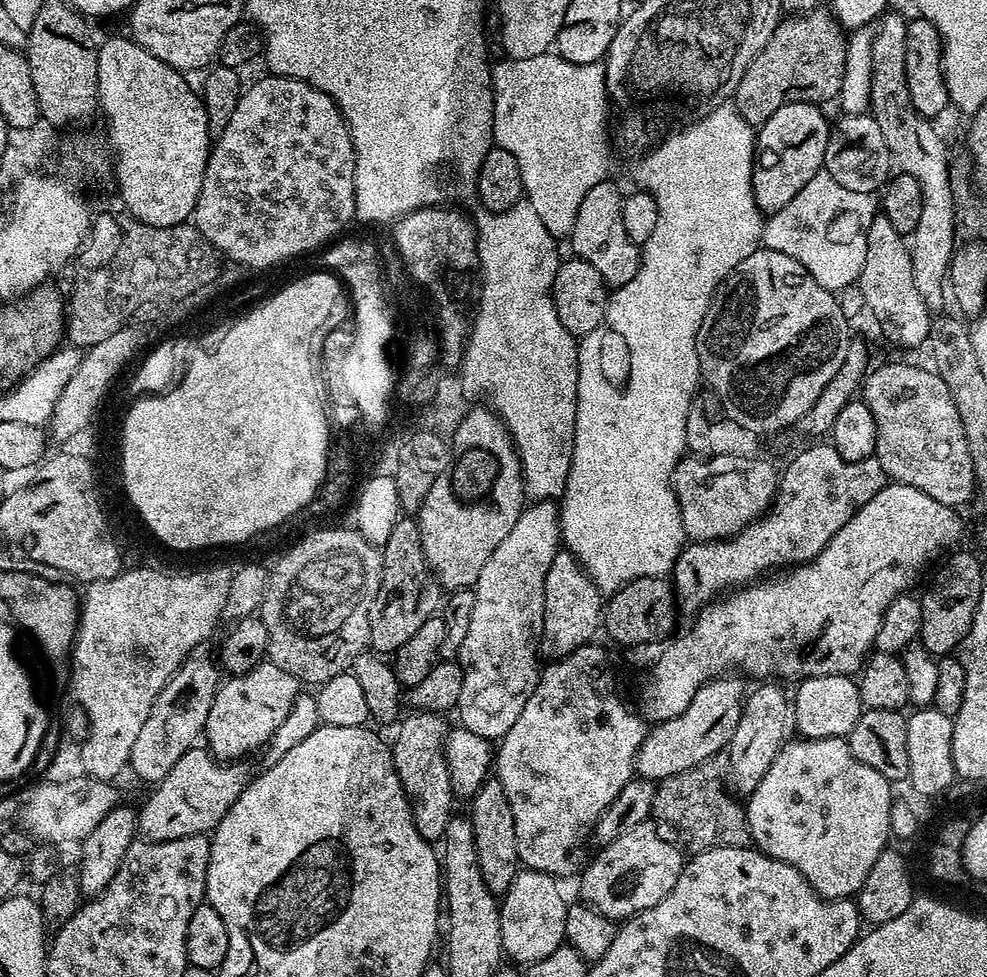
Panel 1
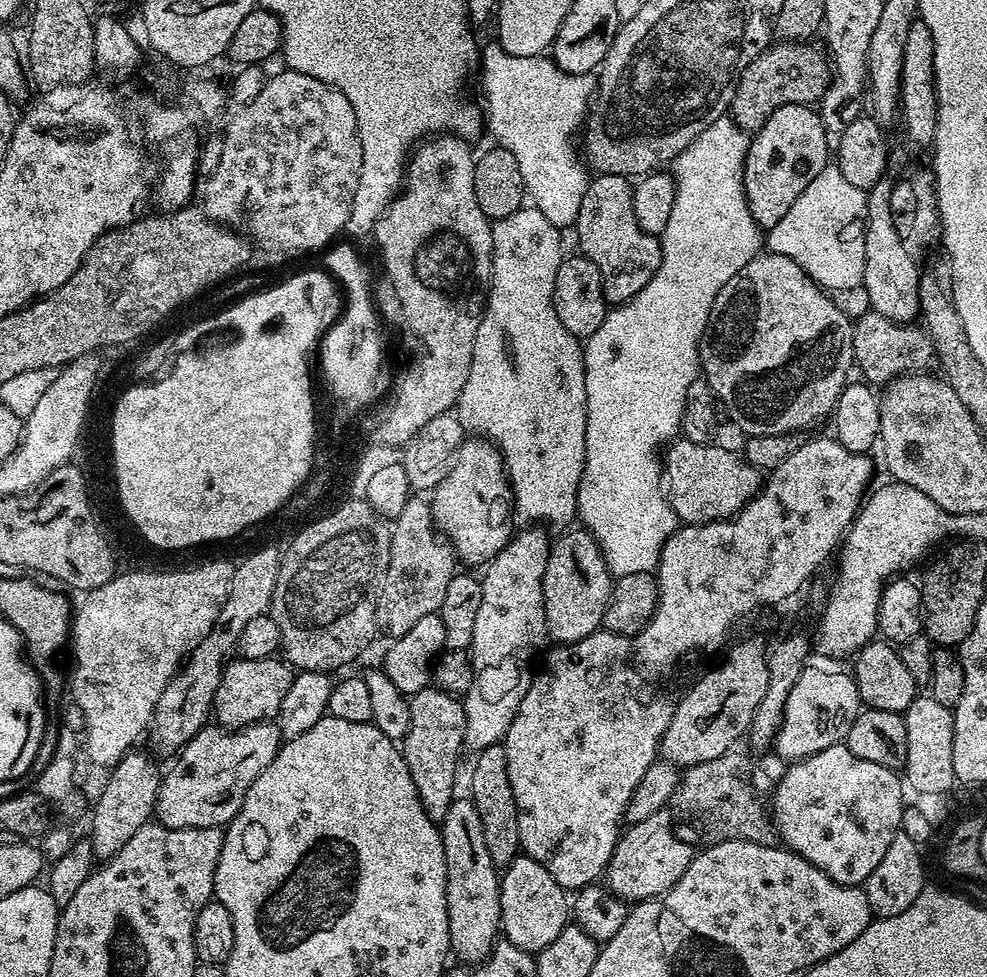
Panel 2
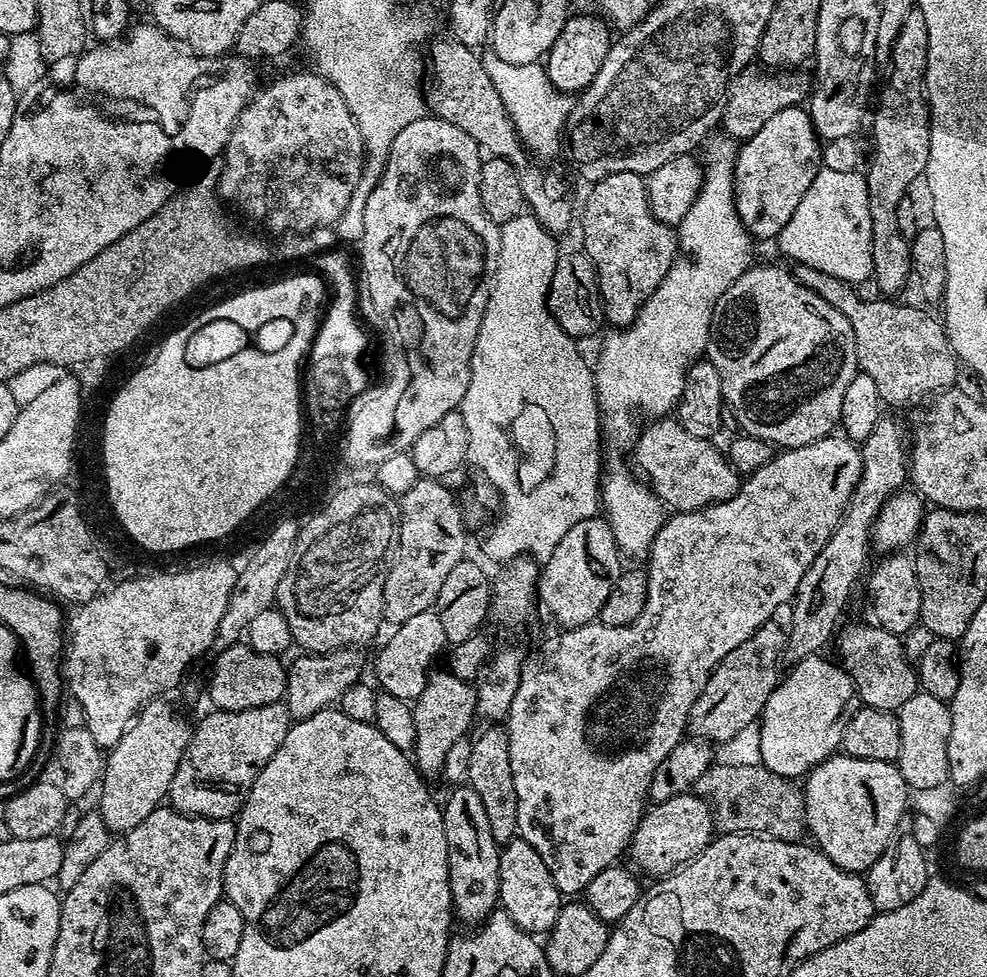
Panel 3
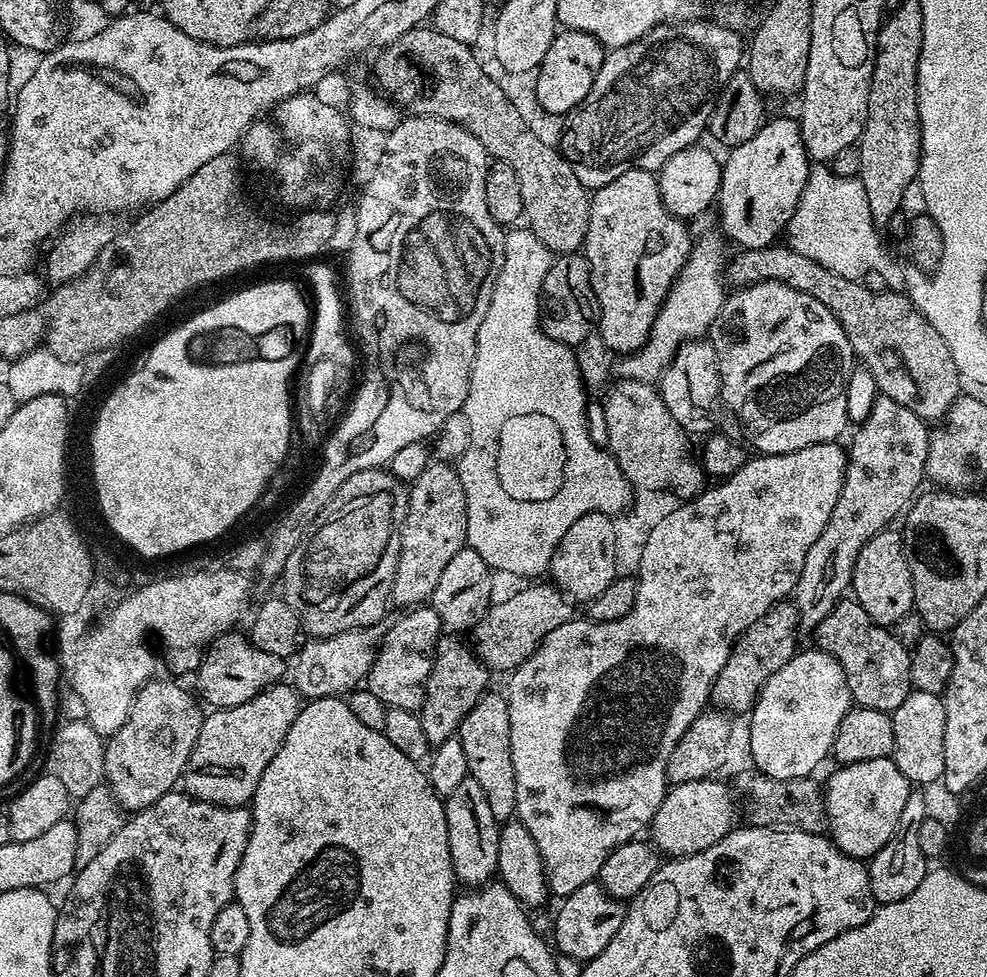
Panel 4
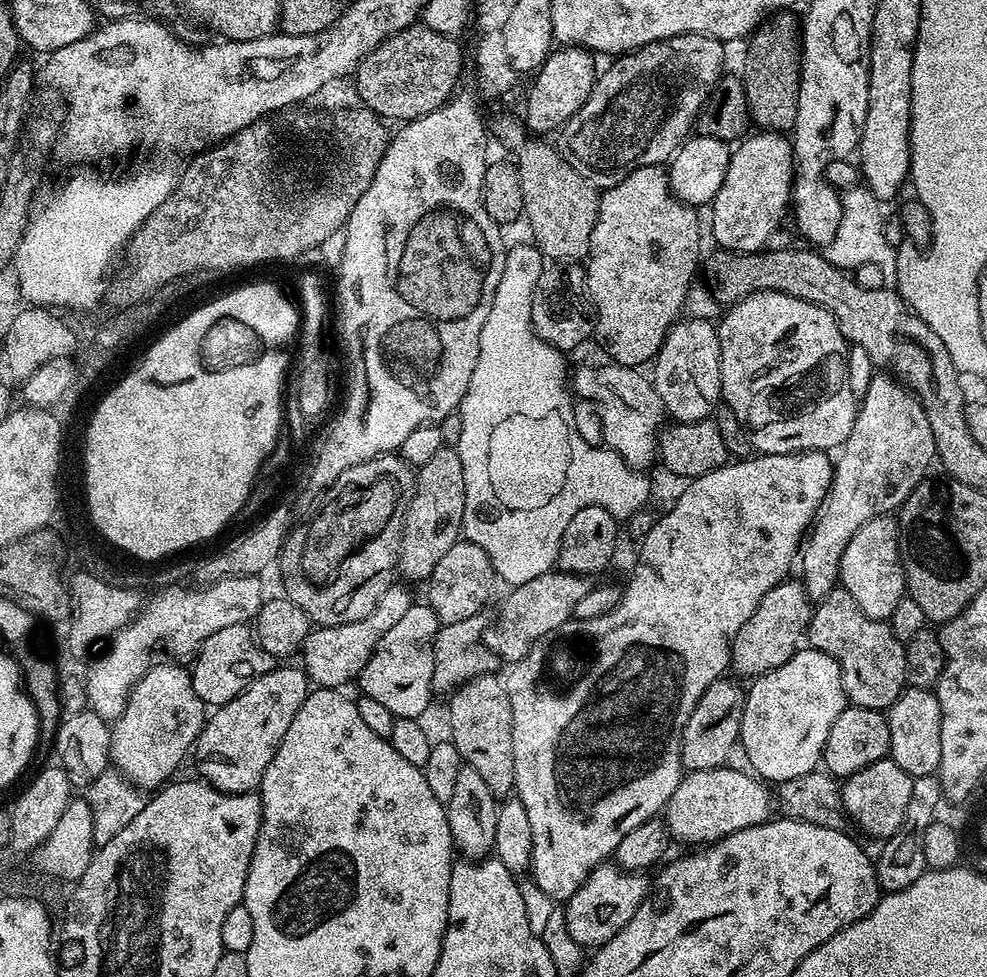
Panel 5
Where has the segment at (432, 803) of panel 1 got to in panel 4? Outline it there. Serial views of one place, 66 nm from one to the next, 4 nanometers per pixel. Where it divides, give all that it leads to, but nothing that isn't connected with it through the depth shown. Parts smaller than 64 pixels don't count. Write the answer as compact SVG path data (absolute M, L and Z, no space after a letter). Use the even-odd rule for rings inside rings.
M444 634L436 642L436 654L432 658L430 678L424 683L424 700L418 709L422 729L429 745L444 746L459 733L462 718L489 691L490 669L477 658L475 651L467 643L463 644L456 634Z

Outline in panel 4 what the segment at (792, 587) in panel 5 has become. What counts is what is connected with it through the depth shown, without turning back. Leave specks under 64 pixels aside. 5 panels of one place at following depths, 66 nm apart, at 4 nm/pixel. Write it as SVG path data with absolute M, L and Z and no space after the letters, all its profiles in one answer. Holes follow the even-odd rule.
M792 602L775 604L767 614L758 618L754 626L750 626L736 639L736 645L732 648L726 666L722 666L718 678L712 684L711 703L717 709L727 710L729 713L751 713L762 686L796 655L796 632L798 633L799 623L800 616L796 612L795 603Z

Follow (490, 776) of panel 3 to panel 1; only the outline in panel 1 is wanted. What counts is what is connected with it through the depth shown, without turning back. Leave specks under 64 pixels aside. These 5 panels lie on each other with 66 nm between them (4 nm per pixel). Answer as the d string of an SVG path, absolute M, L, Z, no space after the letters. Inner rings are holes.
M488 778L471 798L470 805L470 819L474 826L474 840L482 876L486 878L491 892L508 892L522 865L518 858L518 837L514 834L514 810L510 810L510 798L506 798L506 790L502 788L500 779Z

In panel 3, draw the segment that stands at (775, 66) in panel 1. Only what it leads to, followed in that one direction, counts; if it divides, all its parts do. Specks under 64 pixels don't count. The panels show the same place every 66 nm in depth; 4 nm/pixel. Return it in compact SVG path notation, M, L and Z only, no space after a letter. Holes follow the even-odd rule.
M764 66L742 69L728 87L728 102L724 105L722 121L722 129L724 128L725 132L723 135L736 142L749 140L754 138L754 134L758 134L758 130L762 130L765 122L774 118L774 114L778 114L778 110L803 105L810 95L810 80L800 72L802 71L769 70Z

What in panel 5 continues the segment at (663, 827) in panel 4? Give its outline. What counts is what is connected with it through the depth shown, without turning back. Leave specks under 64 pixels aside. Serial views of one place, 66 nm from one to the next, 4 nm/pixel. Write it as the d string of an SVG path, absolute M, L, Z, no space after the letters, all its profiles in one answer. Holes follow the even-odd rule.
M732 767L698 770L681 775L678 790L674 790L674 794L668 800L667 808L662 813L663 820L668 824L668 835L673 841L681 840L684 844L696 844L692 846L707 846L738 830L746 830L755 824L765 824L773 815L774 796L773 793L772 796L768 793L769 785L743 767L742 769Z

